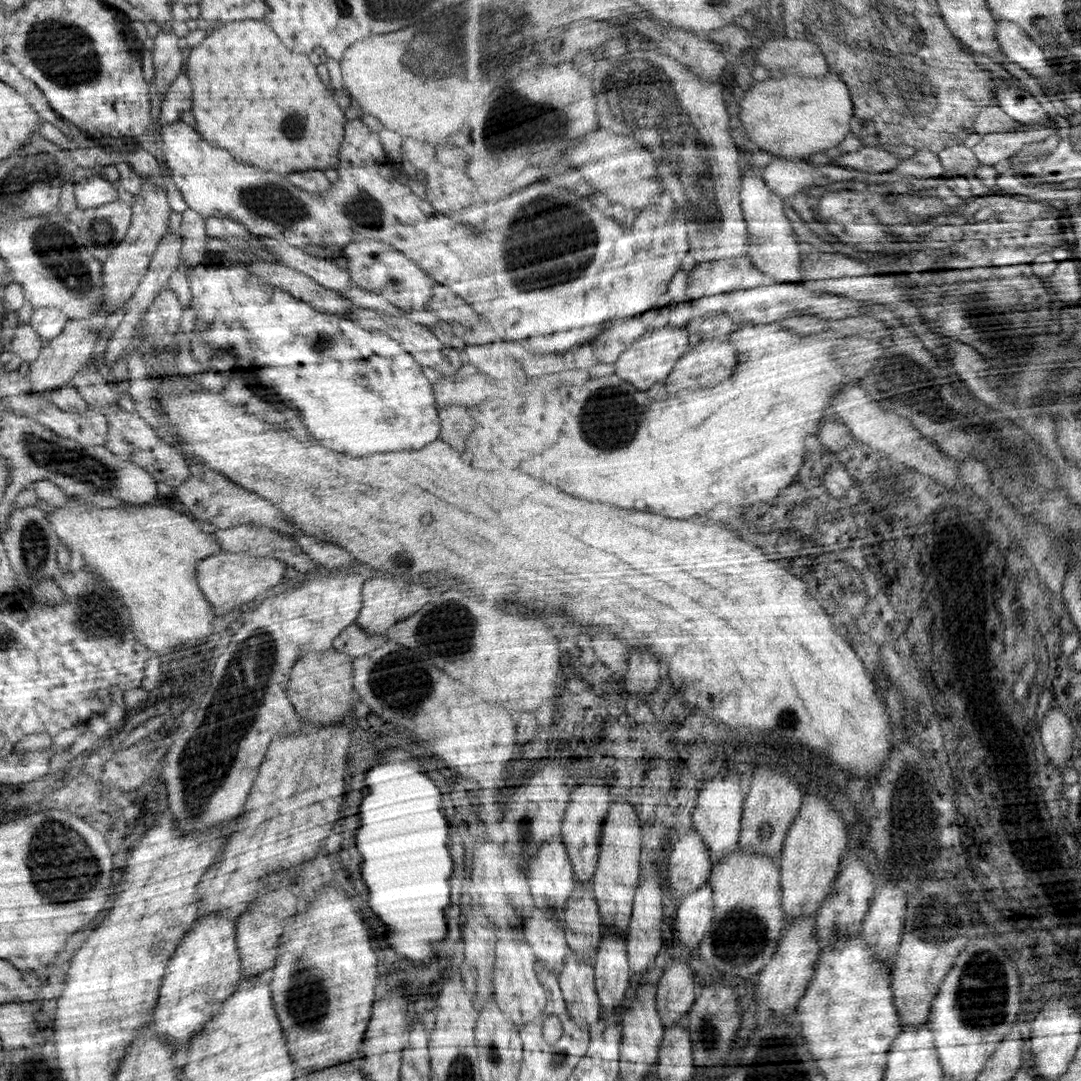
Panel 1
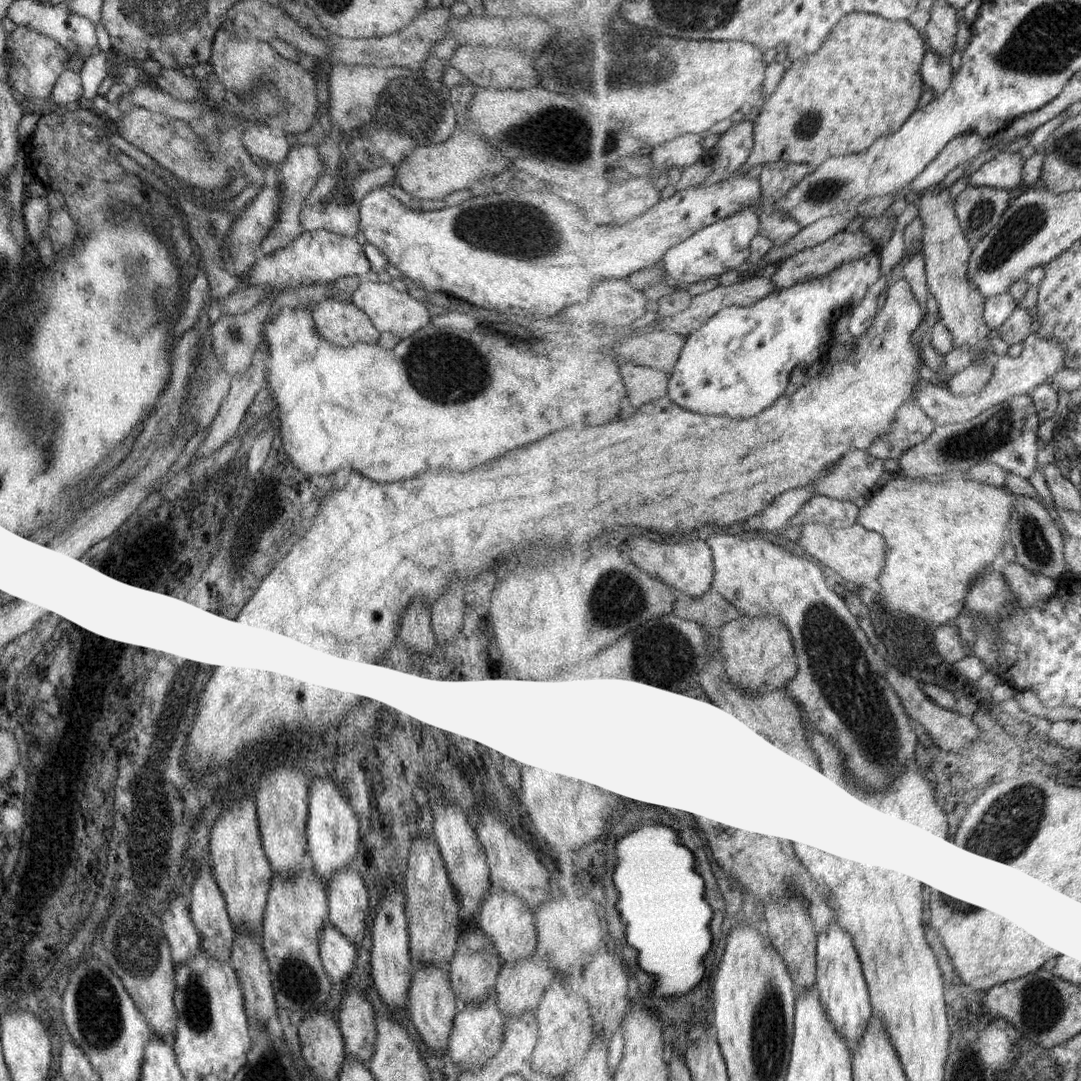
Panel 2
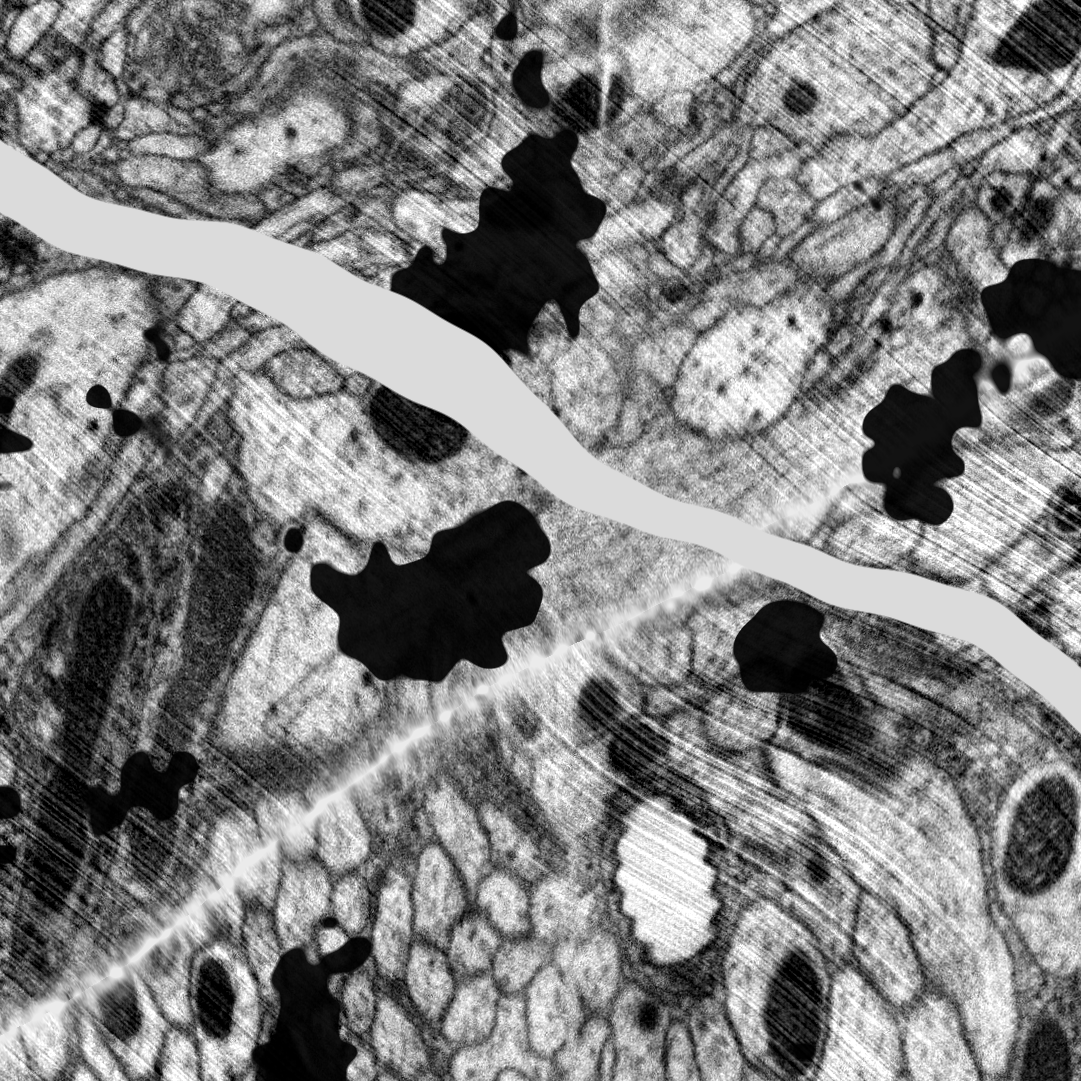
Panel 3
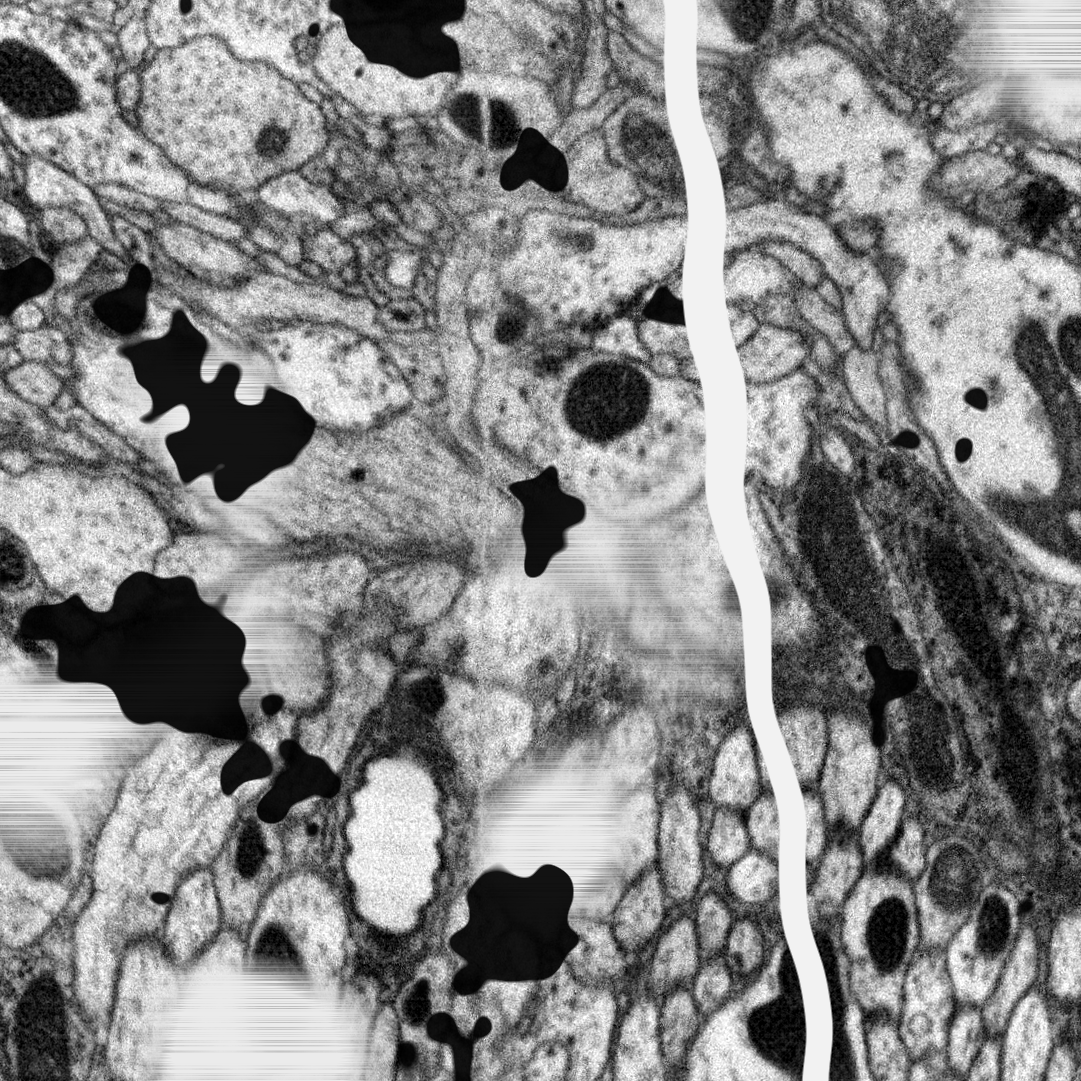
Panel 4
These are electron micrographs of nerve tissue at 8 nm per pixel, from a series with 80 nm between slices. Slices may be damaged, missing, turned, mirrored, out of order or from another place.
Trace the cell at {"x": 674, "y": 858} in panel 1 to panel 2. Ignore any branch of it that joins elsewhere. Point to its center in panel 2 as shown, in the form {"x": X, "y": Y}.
{"x": 347, "y": 903}

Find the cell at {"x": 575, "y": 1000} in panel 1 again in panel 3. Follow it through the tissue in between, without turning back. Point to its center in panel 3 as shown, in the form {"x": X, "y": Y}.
{"x": 468, "y": 1019}

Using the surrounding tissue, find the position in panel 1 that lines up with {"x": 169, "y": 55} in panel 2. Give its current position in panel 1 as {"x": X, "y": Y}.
{"x": 897, "y": 137}

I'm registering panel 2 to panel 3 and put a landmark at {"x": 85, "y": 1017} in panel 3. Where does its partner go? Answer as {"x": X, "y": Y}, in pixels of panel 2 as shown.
{"x": 59, "y": 1012}

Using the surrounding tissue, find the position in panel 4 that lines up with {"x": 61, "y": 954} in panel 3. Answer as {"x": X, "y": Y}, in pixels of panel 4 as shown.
{"x": 1029, "y": 886}

